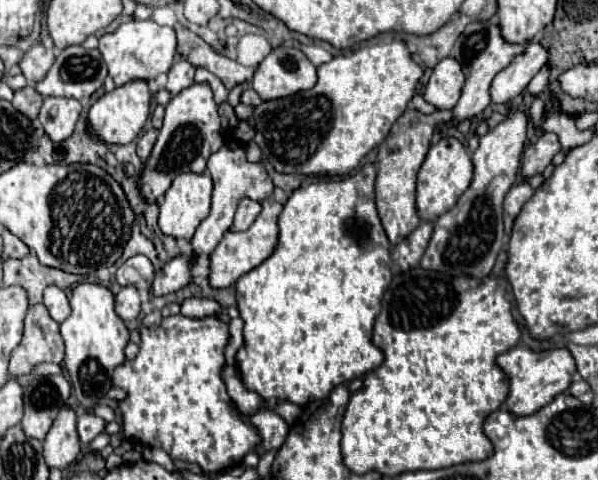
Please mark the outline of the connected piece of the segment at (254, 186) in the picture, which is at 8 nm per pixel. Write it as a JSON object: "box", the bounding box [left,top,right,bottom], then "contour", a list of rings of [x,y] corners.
{"box":[190,132,274,264],"contour":[[[228,132],[226,134],[226,144],[214,152],[210,158],[208,158],[208,172],[214,180],[214,194],[212,194],[212,210],[208,214],[208,218],[202,220],[202,224],[198,226],[196,234],[192,236],[190,244],[192,244],[192,264],[196,264],[196,260],[206,254],[210,256],[214,252],[214,248],[218,246],[218,242],[222,240],[224,232],[230,230],[232,222],[234,222],[234,212],[236,212],[236,206],[238,202],[248,196],[252,200],[258,200],[262,202],[266,196],[272,194],[274,186],[272,186],[272,180],[268,178],[266,170],[262,168],[262,164],[250,164],[246,160],[246,154],[244,154],[244,148],[240,142],[236,142],[232,138],[232,134]]]}

